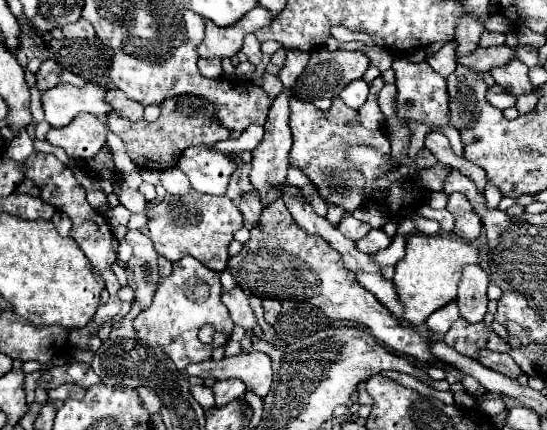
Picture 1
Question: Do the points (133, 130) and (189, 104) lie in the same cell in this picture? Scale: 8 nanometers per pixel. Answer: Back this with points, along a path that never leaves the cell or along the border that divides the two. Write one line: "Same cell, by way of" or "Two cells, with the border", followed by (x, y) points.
Same cell, by way of (157, 135)

